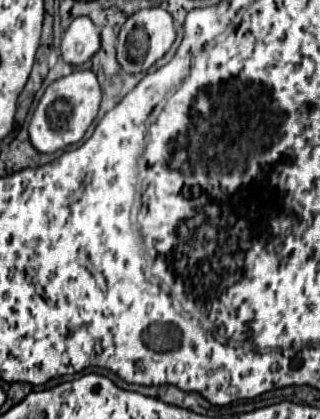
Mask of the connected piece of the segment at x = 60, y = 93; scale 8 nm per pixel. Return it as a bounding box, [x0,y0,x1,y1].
[29,70,101,154]

